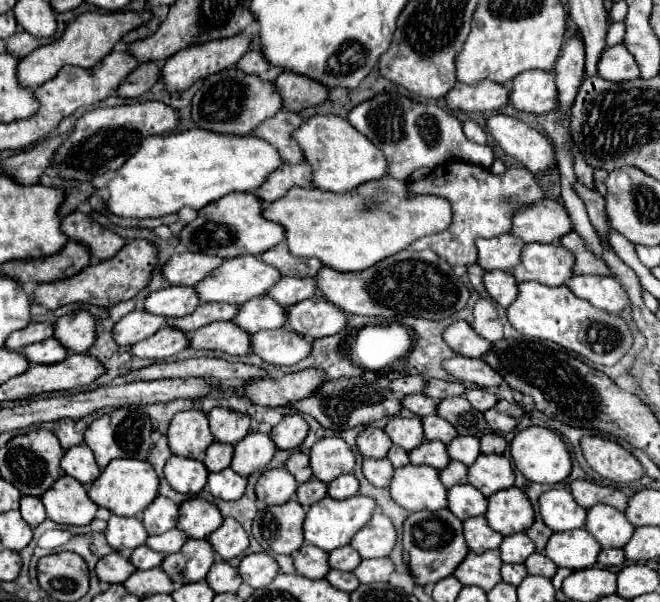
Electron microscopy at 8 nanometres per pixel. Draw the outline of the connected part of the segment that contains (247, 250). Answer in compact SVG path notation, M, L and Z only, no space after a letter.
M233 192L233 196L223 196L221 200L217 200L217 204L201 208L197 212L197 218L179 232L179 242L189 252L195 252L197 246L199 252L225 260L243 254L261 256L261 252L277 246L283 238L285 230L281 228L281 224L273 224L263 218L261 202L257 196L253 196L253 192Z

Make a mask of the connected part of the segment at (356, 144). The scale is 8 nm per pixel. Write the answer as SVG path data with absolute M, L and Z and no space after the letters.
M317 114L307 118L295 132L293 140L297 140L303 150L305 162L311 166L313 186L329 192L349 192L367 180L379 180L387 174L387 164L377 150L377 146L357 132L345 118L335 114Z

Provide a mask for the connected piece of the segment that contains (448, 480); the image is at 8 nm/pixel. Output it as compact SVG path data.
M451 460L449 466L439 472L439 476L441 476L441 482L445 488L451 488L455 484L465 484L467 482L467 466L457 460Z

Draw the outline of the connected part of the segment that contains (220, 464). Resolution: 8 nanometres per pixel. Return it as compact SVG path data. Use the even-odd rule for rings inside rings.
M213 442L213 444L205 450L205 460L203 460L203 464L207 466L209 472L221 472L223 468L229 468L231 460L233 460L233 446L231 446L231 444Z

